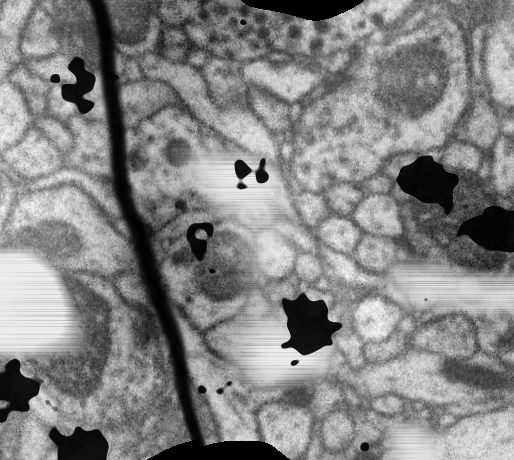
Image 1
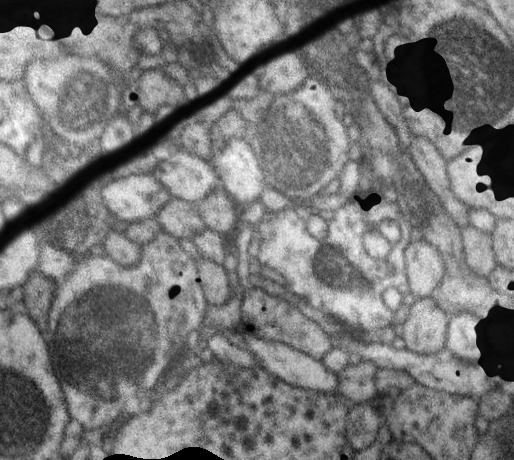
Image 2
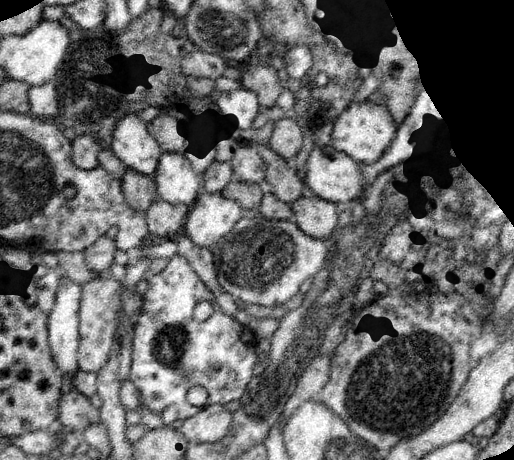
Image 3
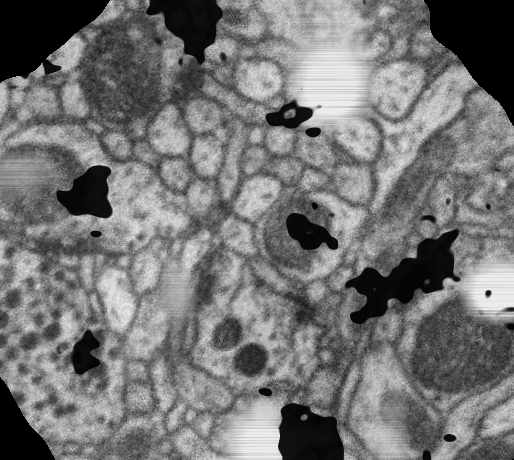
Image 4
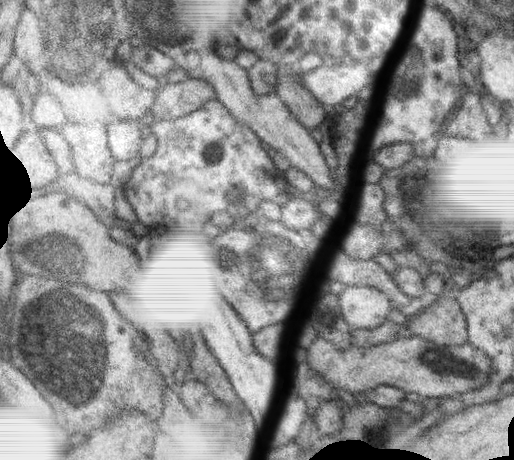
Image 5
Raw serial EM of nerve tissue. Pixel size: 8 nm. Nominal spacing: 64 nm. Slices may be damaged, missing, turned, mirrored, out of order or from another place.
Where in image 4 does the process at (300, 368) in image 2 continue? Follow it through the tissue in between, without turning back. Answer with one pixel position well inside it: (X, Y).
(113, 285)

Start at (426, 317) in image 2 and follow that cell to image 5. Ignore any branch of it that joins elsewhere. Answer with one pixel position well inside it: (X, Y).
(129, 102)

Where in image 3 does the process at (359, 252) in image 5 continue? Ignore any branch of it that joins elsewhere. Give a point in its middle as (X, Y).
(171, 133)

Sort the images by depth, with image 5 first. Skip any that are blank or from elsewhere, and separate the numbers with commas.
5, 1, 4, 3, 2

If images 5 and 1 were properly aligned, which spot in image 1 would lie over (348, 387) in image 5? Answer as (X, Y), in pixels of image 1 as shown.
(359, 398)

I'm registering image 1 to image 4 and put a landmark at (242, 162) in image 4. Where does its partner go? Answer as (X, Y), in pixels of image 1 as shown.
(309, 260)

